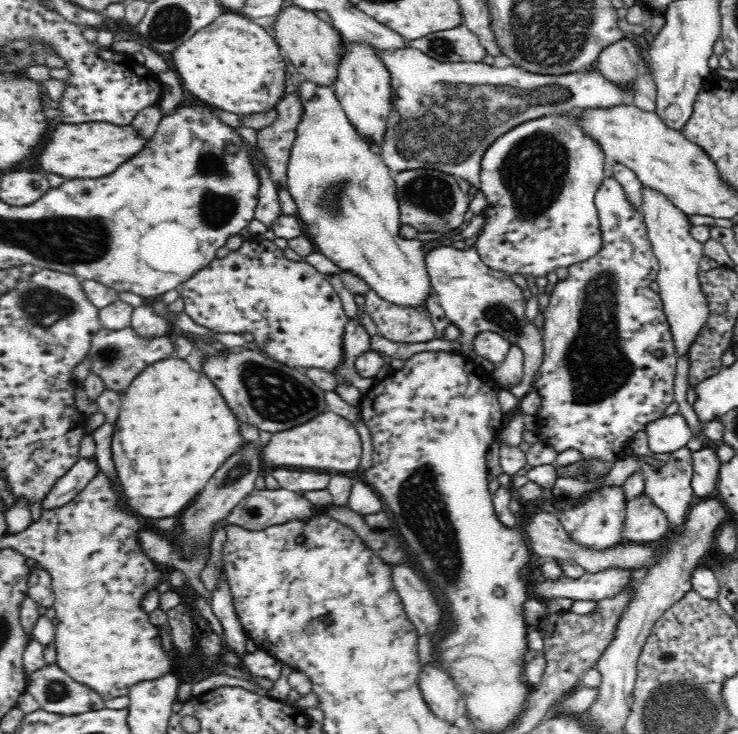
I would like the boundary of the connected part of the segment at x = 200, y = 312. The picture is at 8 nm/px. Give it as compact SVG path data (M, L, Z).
M256 237L251 240L243 242L242 246L234 252L228 253L223 258L215 258L212 262L209 262L208 266L204 266L202 270L198 270L194 276L188 278L186 282L183 282L179 286L179 294L182 300L185 302L185 313L196 323L204 328L207 328L212 332L233 332L234 334L244 334L244 332L250 332L255 338L256 348L268 354L270 358L286 364L286 366L292 368L302 368L302 369L324 369L331 373L334 372L341 363L343 359L343 338L346 322L349 320L344 313L343 304L338 294L338 291L334 289L334 286L330 284L330 281L325 275L318 272L314 266L307 263L305 260L293 261L290 260L286 255L284 255L283 250L280 250L274 242L270 242L268 239L262 237Z

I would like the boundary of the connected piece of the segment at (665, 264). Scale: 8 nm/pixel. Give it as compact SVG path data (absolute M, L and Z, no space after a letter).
M642 187L641 208L647 235L658 264L657 283L659 295L664 305L664 314L668 317L668 328L678 356L688 354L697 334L708 321L709 304L699 281L700 259L704 256L703 244L694 240L690 234L692 223L664 194Z

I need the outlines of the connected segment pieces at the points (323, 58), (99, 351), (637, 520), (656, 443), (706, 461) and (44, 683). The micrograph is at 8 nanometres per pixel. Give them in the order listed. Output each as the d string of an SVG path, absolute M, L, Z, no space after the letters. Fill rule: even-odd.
M293 5L286 9L283 8L278 16L275 16L274 35L284 56L290 59L305 80L319 86L330 87L333 84L336 80L340 60L347 48L345 48L346 44L341 33L332 23L322 21L312 11Z
M131 326L122 330L100 329L92 338L87 365L91 372L96 373L105 384L105 388L114 392L125 392L130 383L146 368L165 357L177 356L174 344L169 337L140 337Z
M644 493L627 502L626 515L622 542L656 542L670 531L671 524L666 514Z
M679 412L649 422L644 432L648 435L650 450L655 454L682 449L693 436L686 418Z
M707 444L701 450L693 451L691 486L695 500L707 498L716 493L721 464L717 452Z
M56 663L47 664L28 676L27 692L40 704L42 710L51 713L70 716L84 714L90 710L102 710L105 700L88 686L76 682L68 676Z

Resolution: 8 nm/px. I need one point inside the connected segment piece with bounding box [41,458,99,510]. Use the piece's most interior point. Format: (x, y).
(83, 472)

